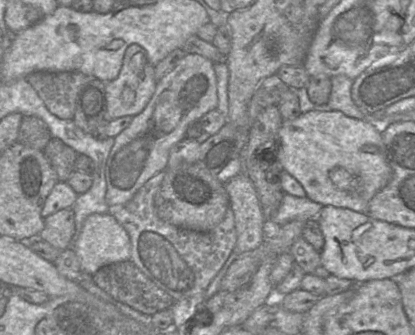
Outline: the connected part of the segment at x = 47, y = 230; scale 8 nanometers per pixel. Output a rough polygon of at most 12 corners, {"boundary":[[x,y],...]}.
{"boundary":[[75,214],[47,216],[39,236],[60,251],[76,238]]}

